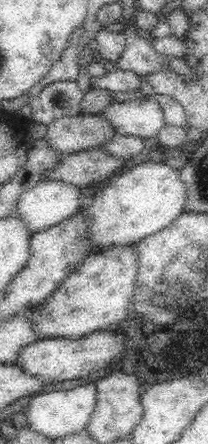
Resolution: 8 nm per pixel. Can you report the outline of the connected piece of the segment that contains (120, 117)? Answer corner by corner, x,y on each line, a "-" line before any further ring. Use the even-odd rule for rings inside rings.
135,100
118,103
112,101
99,114
113,128
115,134
135,137
145,141
147,138
154,137
156,129
163,123
163,113
155,101

